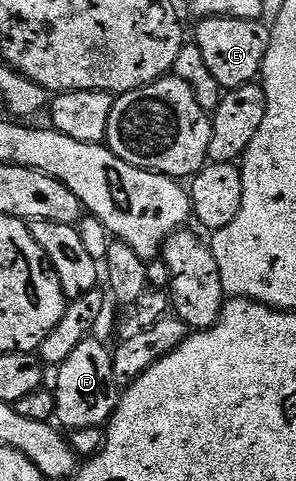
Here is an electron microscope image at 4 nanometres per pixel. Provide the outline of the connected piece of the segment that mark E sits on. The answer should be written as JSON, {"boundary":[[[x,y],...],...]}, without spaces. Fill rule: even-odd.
{"boundary":[[[212,16],[209,20],[198,21],[197,27],[199,29],[196,30],[195,36],[193,36],[193,43],[201,50],[201,55],[204,56],[209,71],[213,73],[213,78],[217,78],[220,89],[240,88],[252,83],[262,73],[263,59],[271,41],[271,30],[266,23],[257,20],[238,20],[237,18]]]}

